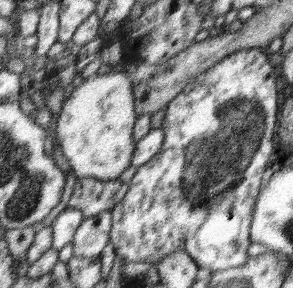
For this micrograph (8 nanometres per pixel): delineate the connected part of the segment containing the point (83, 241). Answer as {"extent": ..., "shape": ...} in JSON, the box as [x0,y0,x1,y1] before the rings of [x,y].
{"extent":[73,211,112,258],"shape":[[[105,211],[83,219],[73,236],[73,257],[93,258],[101,256],[110,240],[112,214]]]}

